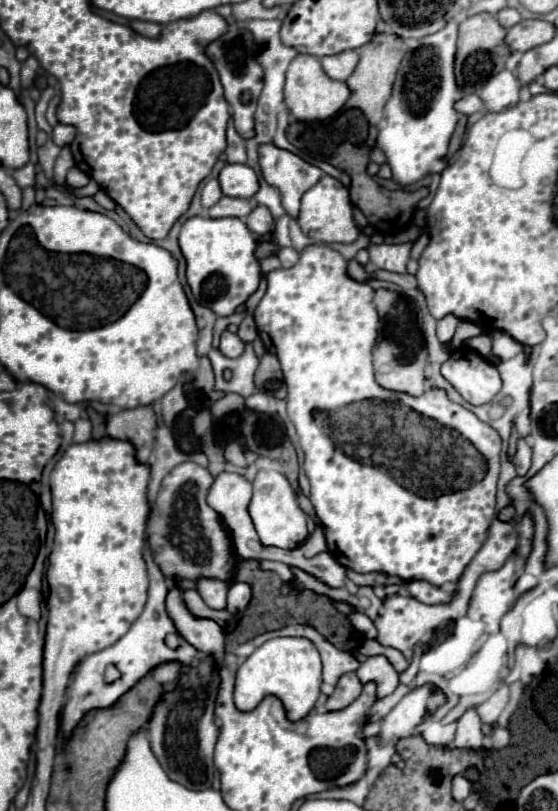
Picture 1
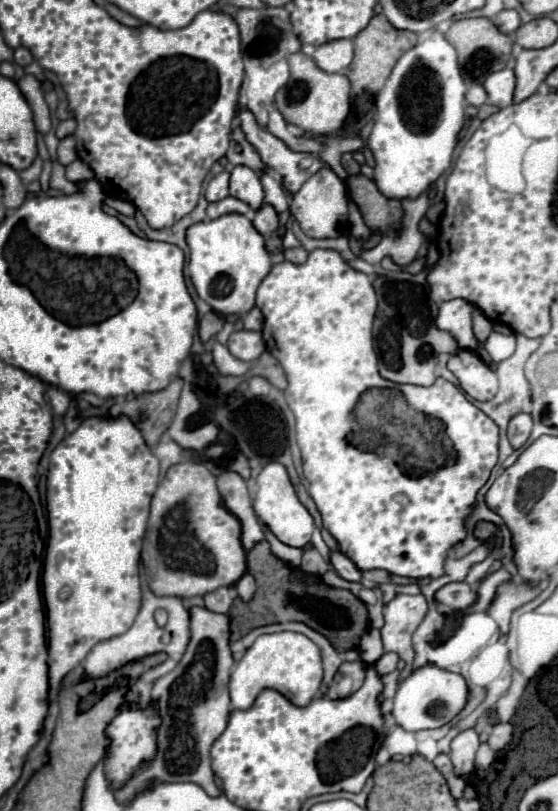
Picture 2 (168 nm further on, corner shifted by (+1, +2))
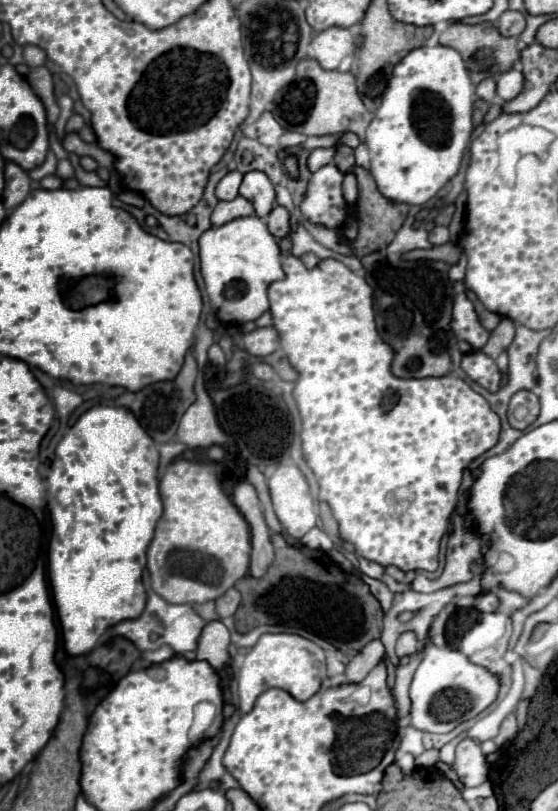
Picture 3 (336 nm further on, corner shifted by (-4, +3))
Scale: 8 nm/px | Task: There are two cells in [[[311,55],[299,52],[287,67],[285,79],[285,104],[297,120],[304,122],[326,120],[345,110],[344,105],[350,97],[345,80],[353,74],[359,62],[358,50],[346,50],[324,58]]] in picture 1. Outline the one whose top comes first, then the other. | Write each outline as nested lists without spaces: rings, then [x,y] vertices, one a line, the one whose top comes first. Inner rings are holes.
[[[346,50],[334,56],[324,56],[320,60],[329,78],[345,82],[357,67],[359,54],[358,50]]]
[[[298,53],[298,56],[287,67],[285,79],[285,104],[297,120],[310,122],[326,120],[336,113],[345,110],[344,105],[350,97],[350,90],[345,82],[329,78],[320,58],[312,54]]]

